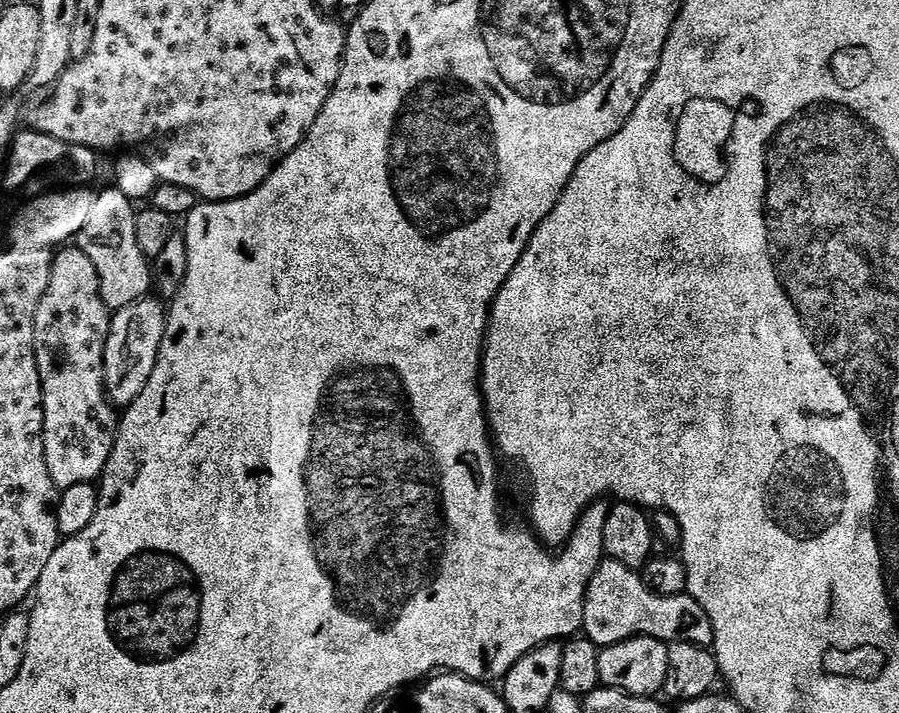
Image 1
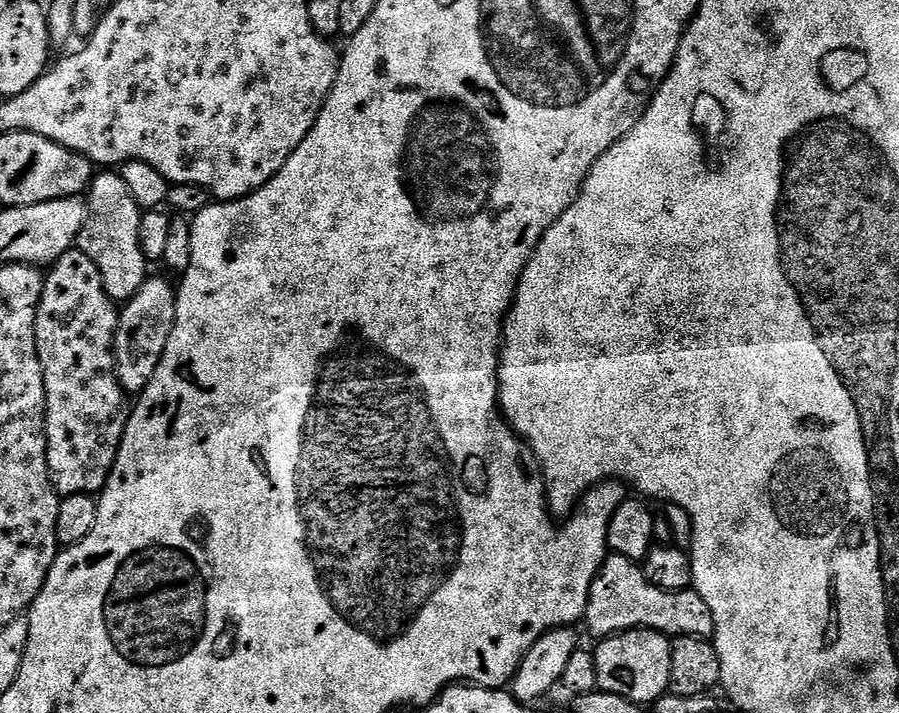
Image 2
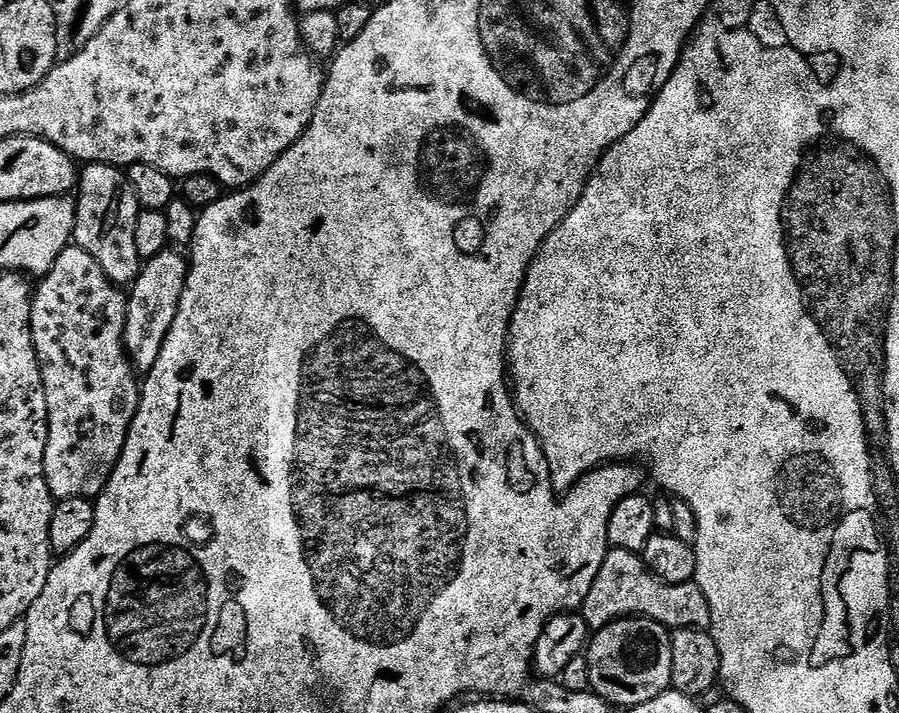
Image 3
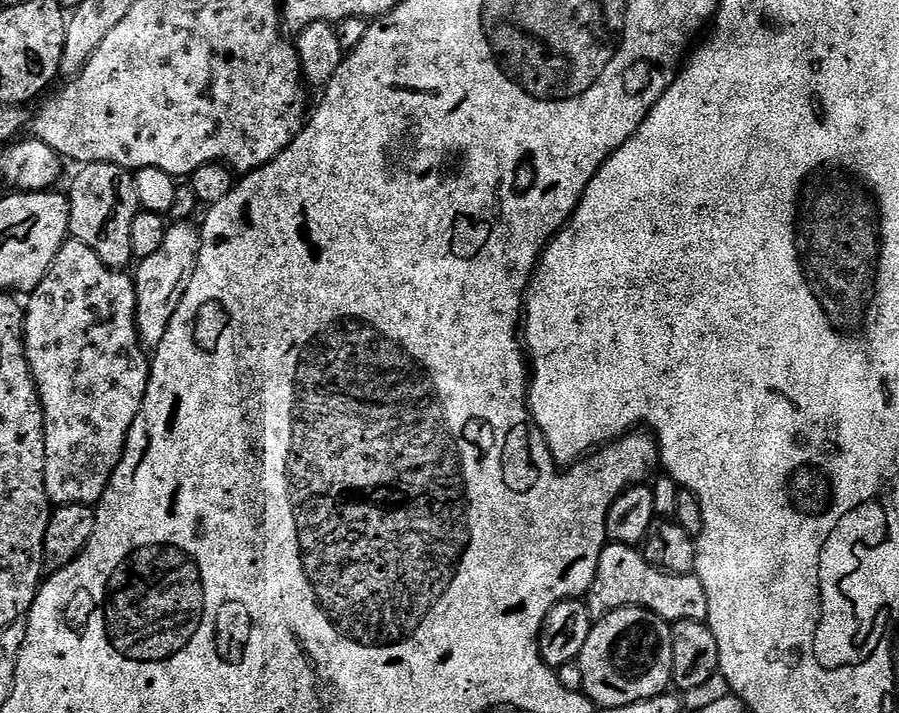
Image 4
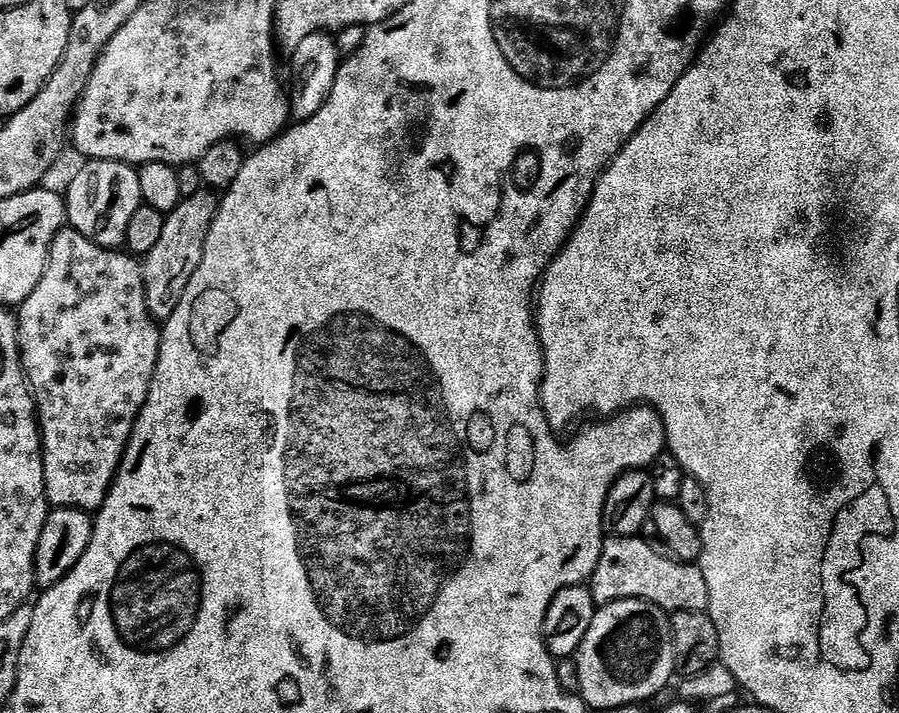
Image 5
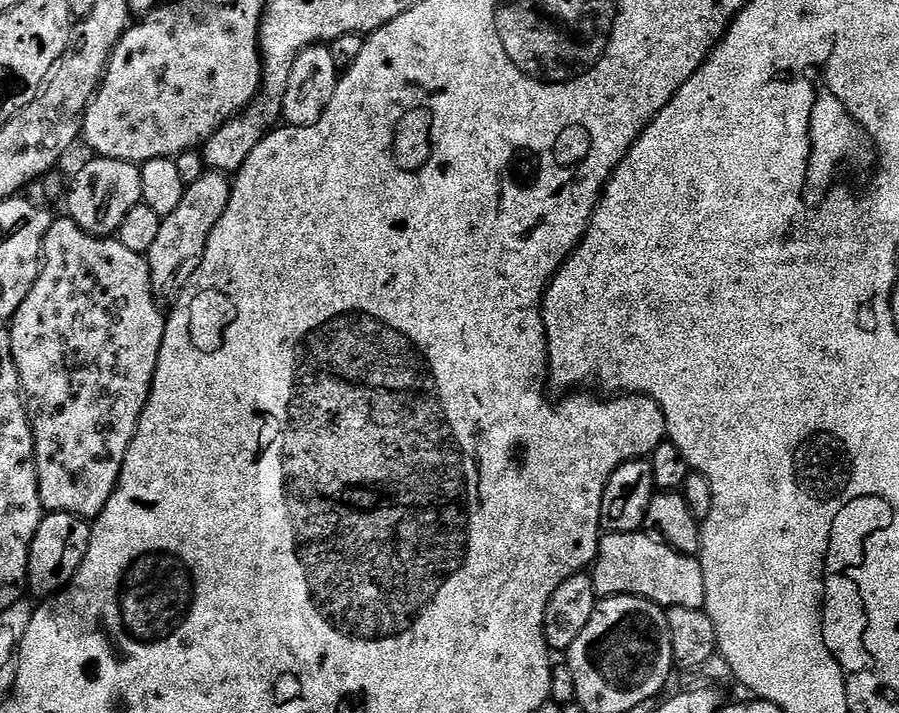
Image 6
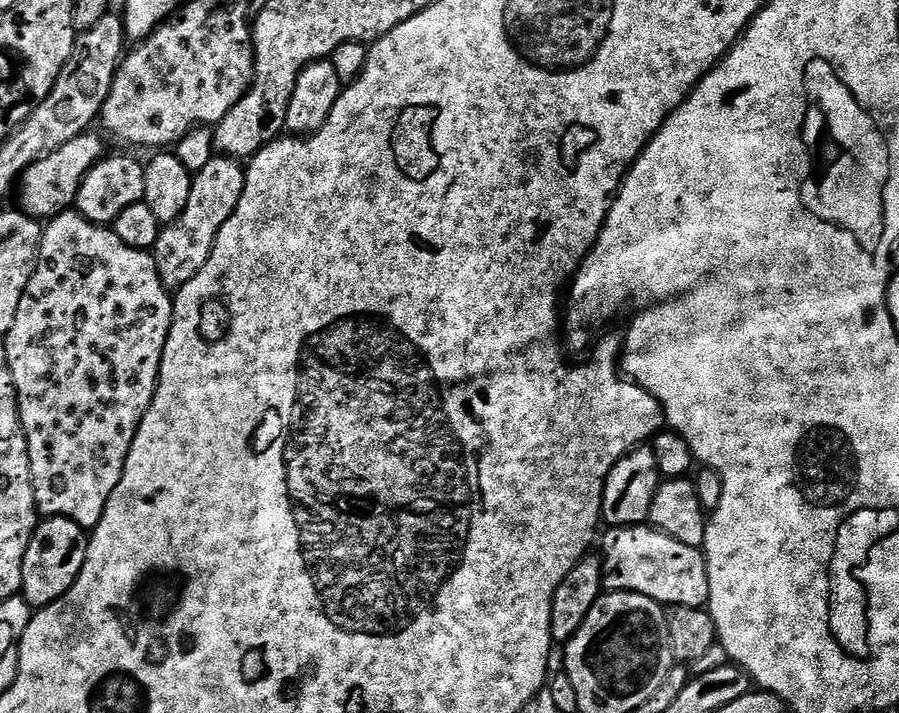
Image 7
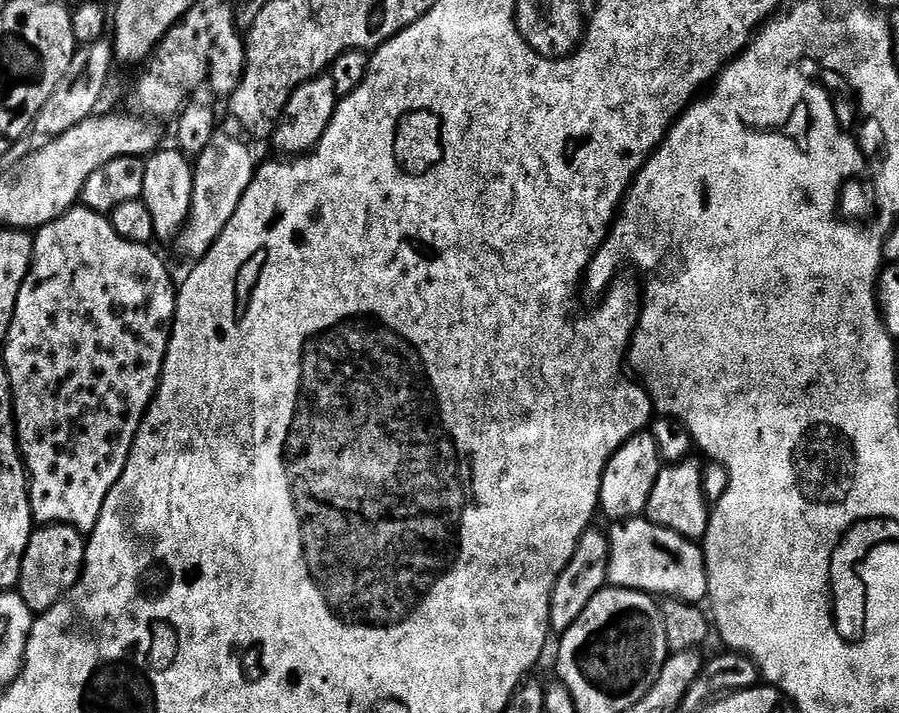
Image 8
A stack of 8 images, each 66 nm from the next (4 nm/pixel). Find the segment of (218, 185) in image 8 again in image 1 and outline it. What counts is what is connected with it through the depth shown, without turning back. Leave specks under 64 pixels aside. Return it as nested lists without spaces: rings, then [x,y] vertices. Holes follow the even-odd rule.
[[[145,298],[119,309],[112,316],[112,325],[104,347],[104,389],[117,409],[126,410],[146,390],[150,374],[162,350],[162,338],[168,325],[168,308],[159,299]]]

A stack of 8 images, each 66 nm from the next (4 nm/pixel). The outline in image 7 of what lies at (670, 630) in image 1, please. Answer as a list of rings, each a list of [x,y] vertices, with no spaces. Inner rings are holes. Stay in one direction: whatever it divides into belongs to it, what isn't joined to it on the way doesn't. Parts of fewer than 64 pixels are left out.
[[[651,526],[608,528],[603,533],[604,588],[610,592],[637,592],[665,606],[704,608],[710,594],[703,551]]]

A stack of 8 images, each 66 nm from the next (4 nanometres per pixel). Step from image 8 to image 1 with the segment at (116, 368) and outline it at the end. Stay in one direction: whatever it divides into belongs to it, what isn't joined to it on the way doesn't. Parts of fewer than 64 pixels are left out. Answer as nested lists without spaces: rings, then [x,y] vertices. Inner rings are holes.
[[[64,246],[55,253],[52,261],[52,277],[50,286],[46,286],[46,294],[38,302],[36,311],[36,361],[38,362],[38,374],[42,382],[42,394],[44,395],[44,449],[46,450],[46,466],[50,470],[50,478],[54,478],[57,489],[63,490],[70,486],[79,484],[90,484],[99,481],[104,475],[104,467],[114,450],[114,442],[118,431],[118,412],[111,400],[108,399],[108,392],[104,389],[104,347],[108,331],[112,325],[112,316],[106,306],[106,302],[100,296],[100,279],[98,270],[94,270],[94,262],[86,258],[81,248],[75,246]]]

